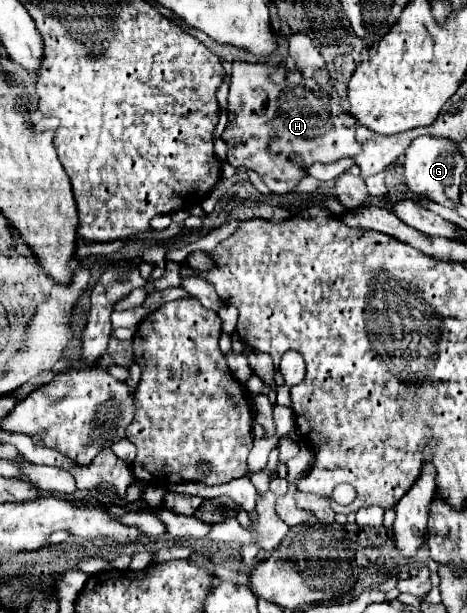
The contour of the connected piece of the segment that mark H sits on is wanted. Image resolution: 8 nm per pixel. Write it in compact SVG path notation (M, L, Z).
M233 60L227 128L221 134L229 144L227 162L235 168L247 166L257 170L275 194L287 194L289 188L293 190L303 180L303 166L351 158L351 154L359 154L361 146L355 138L359 122L337 104L337 98L327 98L319 88L311 90L301 82L305 82L305 76L297 68Z

